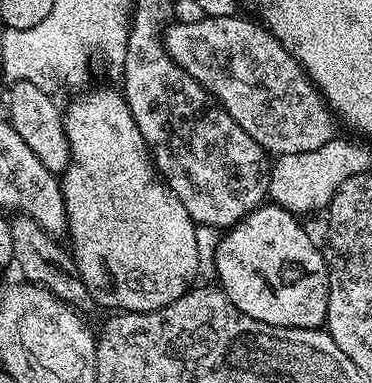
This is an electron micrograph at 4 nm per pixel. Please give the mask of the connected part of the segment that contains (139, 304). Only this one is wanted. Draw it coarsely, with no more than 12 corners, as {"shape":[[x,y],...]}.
{"shape":[[117,90],[64,107],[67,239],[109,312],[175,304],[199,227]]}

